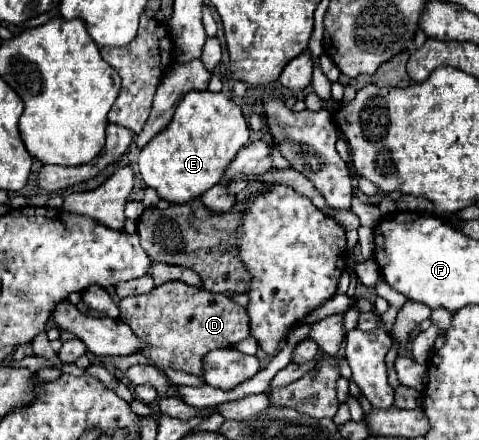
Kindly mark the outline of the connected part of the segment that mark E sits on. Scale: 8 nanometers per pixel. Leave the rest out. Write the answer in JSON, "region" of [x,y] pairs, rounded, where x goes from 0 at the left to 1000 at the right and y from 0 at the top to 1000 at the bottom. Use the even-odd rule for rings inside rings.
{"region":[[[395,207],[374,243],[365,248],[361,275],[349,284],[344,298],[336,298],[319,320],[290,348],[290,389],[307,425],[324,430],[328,443],[353,461],[390,461],[407,448],[420,448],[432,430],[453,420],[466,407],[470,384],[486,366],[491,348],[511,334],[520,320],[520,284],[503,257],[503,243],[491,239],[482,225],[474,225],[466,211],[441,211],[441,207]]]}

